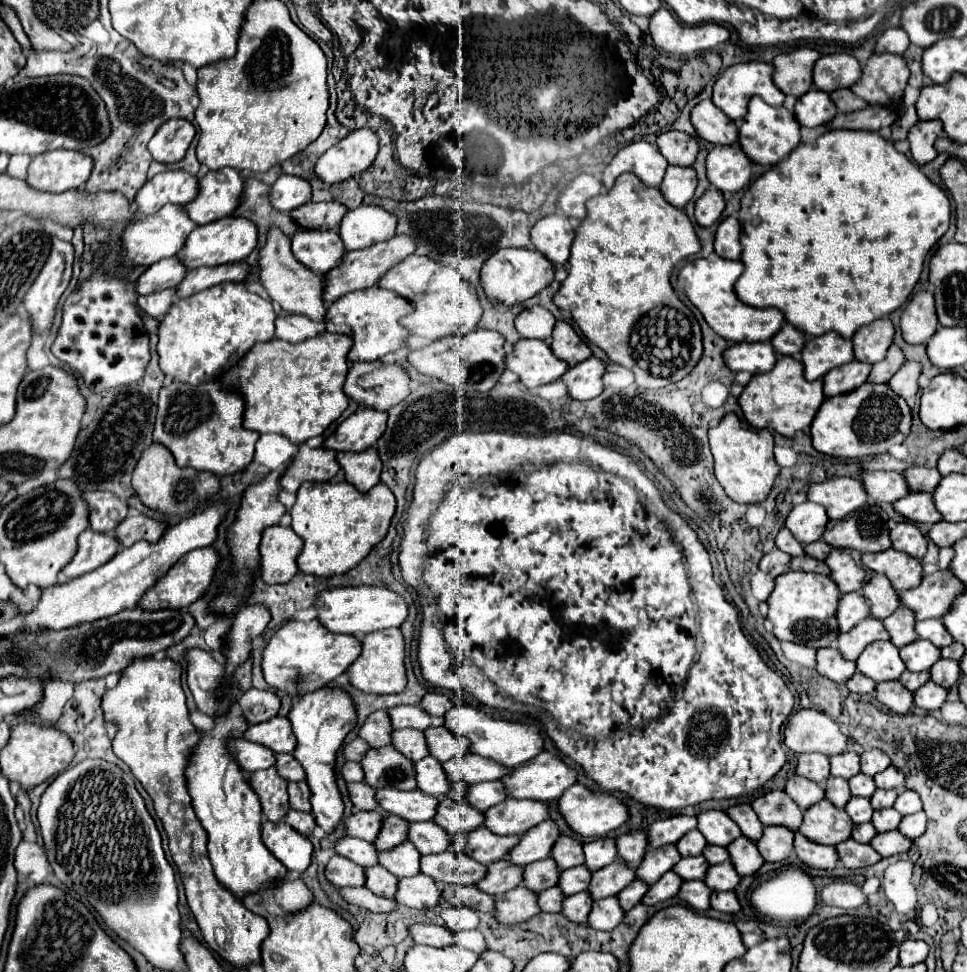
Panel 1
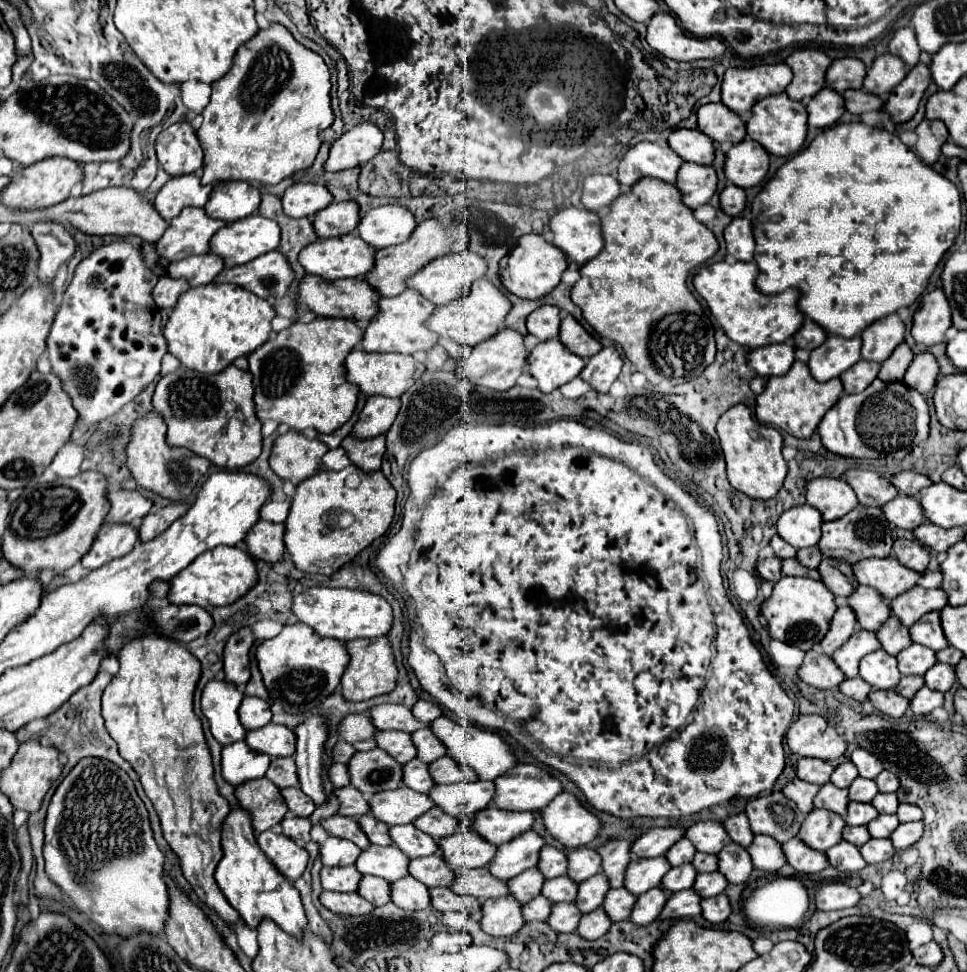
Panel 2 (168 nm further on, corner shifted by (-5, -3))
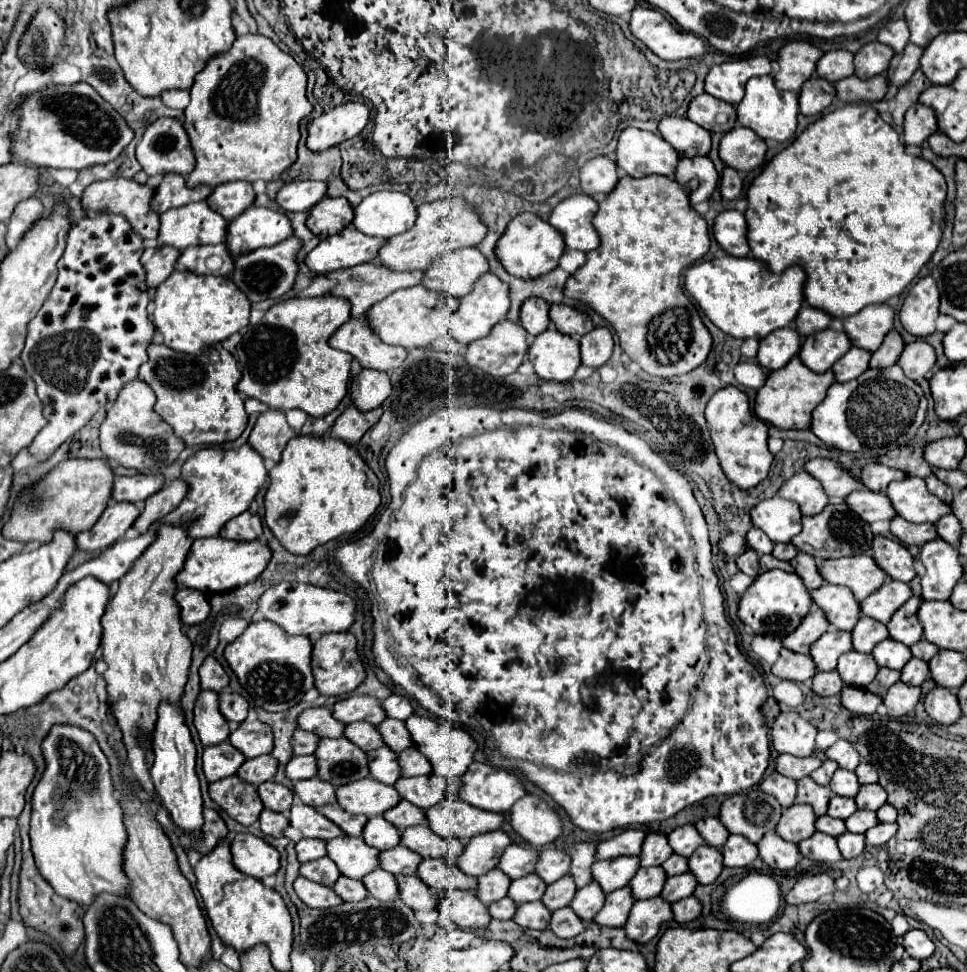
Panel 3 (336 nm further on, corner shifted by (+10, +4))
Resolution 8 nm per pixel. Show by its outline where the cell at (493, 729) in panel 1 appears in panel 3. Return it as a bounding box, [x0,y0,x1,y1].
[406,714,476,780]

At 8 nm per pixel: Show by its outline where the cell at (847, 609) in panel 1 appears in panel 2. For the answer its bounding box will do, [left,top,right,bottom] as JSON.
[819,605,857,655]

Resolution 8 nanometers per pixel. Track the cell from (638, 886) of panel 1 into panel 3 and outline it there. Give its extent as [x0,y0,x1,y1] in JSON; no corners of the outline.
[570,882,606,922]

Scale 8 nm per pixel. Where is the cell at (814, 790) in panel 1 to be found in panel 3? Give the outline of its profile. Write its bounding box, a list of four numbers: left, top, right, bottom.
[760,772,796,808]

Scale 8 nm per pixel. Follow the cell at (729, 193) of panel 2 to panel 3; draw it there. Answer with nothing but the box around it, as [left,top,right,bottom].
[718,168,742,200]

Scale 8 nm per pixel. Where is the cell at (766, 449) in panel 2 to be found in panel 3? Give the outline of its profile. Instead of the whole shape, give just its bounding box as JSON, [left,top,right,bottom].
[706,386,772,490]

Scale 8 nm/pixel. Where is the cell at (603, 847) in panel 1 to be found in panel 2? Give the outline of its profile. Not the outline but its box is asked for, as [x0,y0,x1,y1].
[567,849,601,883]

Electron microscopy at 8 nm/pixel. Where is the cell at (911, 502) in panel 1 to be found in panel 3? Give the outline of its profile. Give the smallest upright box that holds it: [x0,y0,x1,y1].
[848,490,896,522]

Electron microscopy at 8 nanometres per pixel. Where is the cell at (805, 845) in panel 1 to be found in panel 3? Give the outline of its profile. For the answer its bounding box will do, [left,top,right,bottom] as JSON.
[758,832,800,870]

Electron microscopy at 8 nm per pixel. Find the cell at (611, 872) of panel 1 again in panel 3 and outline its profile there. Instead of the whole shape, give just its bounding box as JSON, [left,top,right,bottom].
[544,874,576,910]

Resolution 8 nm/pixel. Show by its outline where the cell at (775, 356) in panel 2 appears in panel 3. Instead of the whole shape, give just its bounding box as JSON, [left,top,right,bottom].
[758,326,802,370]

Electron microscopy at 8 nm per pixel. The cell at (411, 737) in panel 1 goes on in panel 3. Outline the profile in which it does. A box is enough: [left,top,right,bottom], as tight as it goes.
[346,722,386,752]

